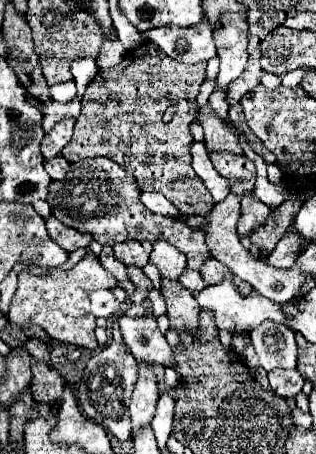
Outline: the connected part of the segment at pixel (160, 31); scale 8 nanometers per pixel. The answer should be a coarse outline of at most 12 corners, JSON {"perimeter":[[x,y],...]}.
{"perimeter":[[207,18],[189,28],[153,28],[145,41],[183,64],[217,54]]}

